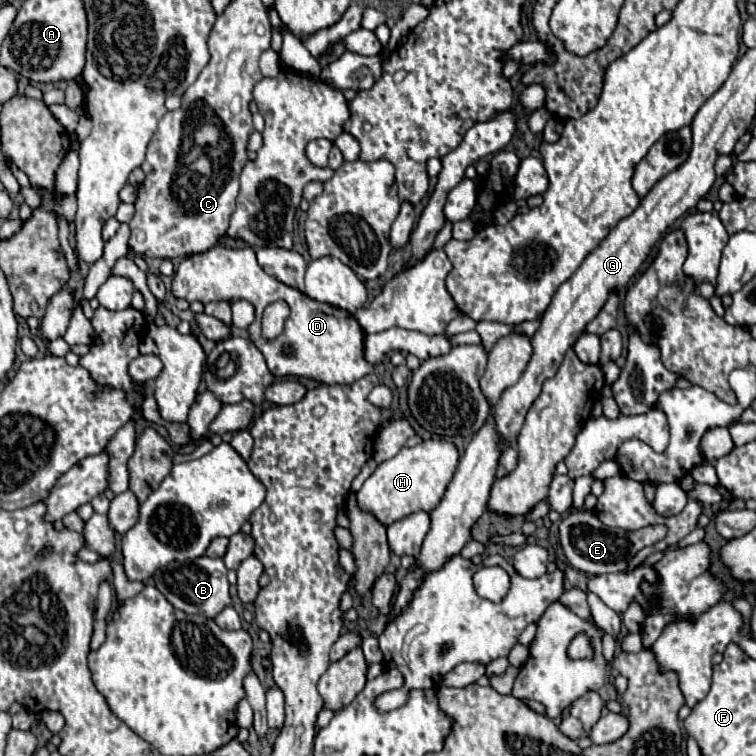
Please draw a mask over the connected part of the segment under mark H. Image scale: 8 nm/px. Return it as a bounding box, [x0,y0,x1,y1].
[356,439,458,525]

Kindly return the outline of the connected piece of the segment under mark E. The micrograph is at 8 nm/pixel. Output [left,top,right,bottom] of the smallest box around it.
[560,511,666,575]

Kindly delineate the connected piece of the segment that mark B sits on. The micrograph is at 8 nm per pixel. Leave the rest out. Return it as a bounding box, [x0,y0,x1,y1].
[154,557,230,617]

